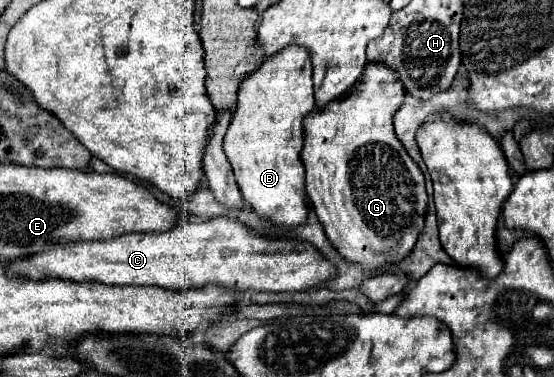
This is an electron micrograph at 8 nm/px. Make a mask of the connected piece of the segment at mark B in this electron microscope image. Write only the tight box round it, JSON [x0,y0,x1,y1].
[223,47,313,229]

